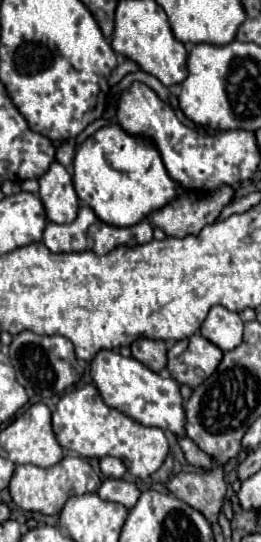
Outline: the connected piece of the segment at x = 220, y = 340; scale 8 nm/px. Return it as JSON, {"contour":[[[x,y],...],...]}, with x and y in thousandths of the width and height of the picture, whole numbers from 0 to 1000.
{"contour":[[[812,565],[766,616],[782,616],[782,624],[828,635],[851,649],[874,649],[927,635],[927,609],[935,594],[904,576],[881,576],[858,565]]]}

